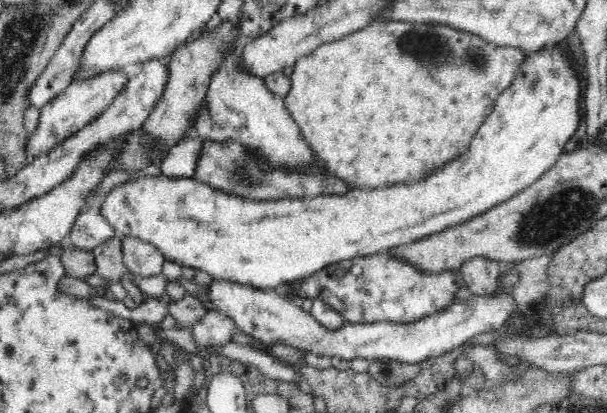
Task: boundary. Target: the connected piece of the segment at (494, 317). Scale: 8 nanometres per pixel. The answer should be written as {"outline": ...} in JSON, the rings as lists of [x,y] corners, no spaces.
{"outline":[[[510,271],[510,274],[501,272],[500,277],[500,293],[488,297],[473,295],[470,301],[455,300],[454,305],[413,323],[344,322],[339,329],[324,327],[308,311],[304,311],[299,303],[287,299],[279,293],[278,289],[254,289],[219,279],[213,280],[207,289],[214,310],[220,311],[232,319],[232,322],[238,325],[238,329],[249,334],[264,348],[294,346],[305,352],[324,354],[330,358],[337,356],[344,361],[387,359],[415,365],[428,358],[451,352],[476,334],[494,332],[506,327],[508,320],[519,309],[514,297],[512,297],[512,290],[518,284],[517,271]]]}

